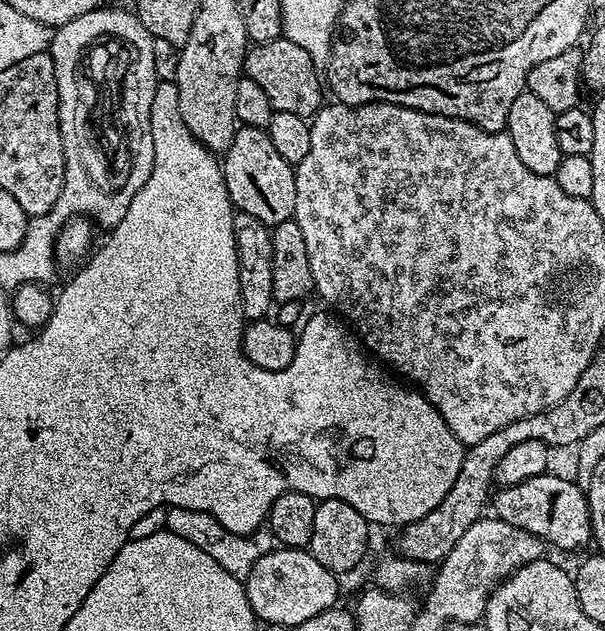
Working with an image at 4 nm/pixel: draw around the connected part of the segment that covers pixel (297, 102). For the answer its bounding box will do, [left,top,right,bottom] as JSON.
[244,38,326,118]

